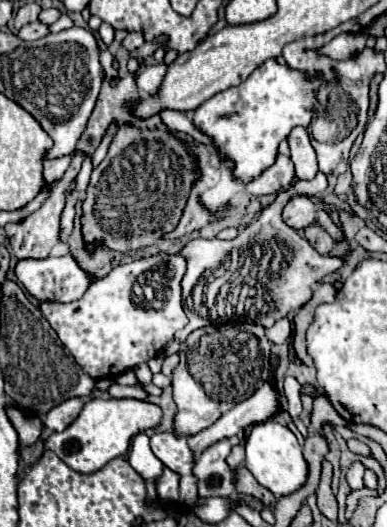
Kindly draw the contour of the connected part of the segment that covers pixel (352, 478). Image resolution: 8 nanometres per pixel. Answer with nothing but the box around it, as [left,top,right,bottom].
[347,460,365,488]

